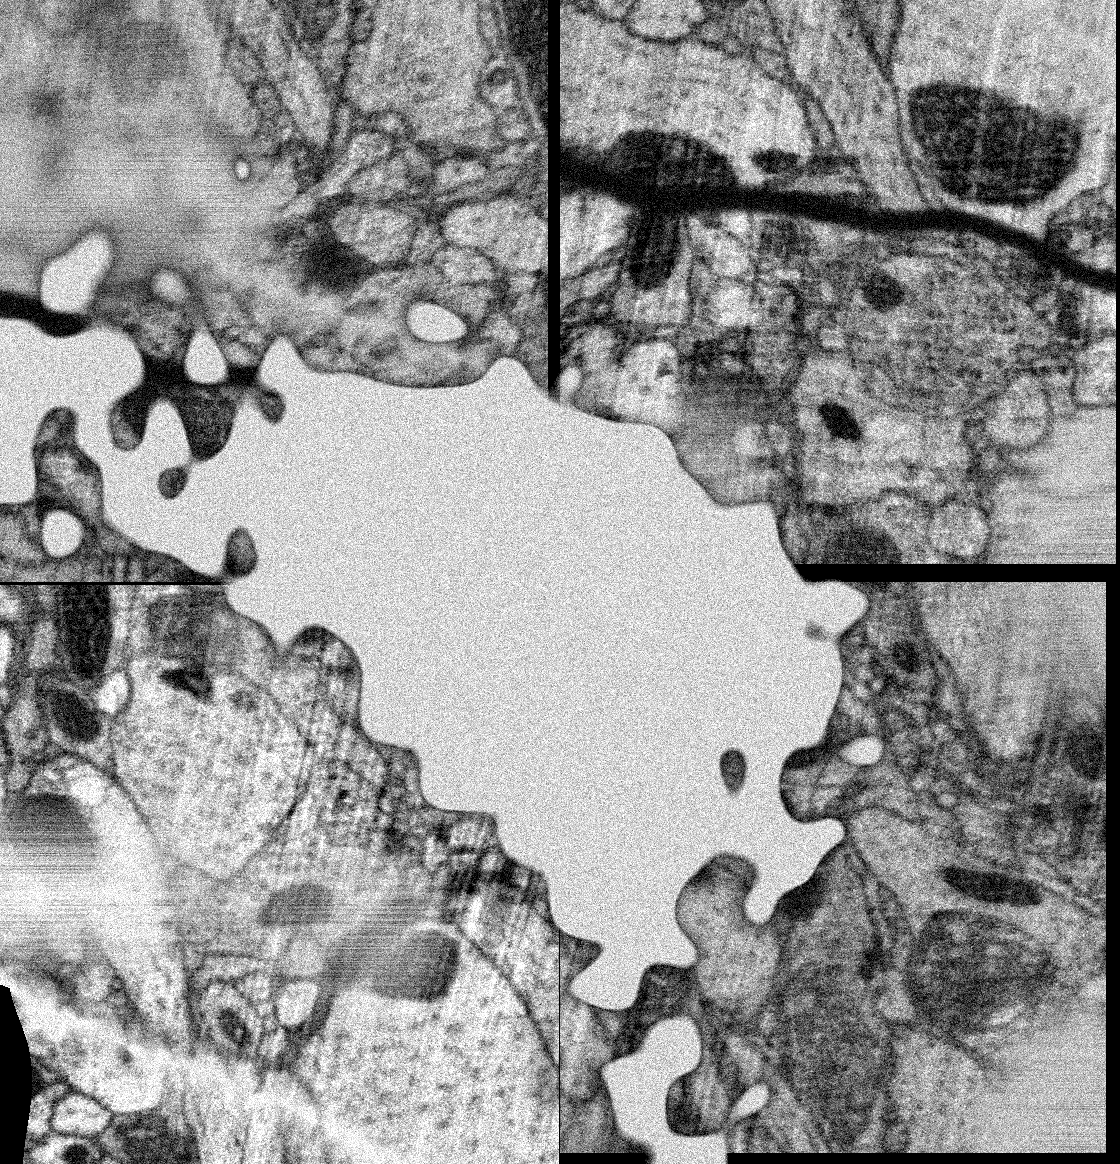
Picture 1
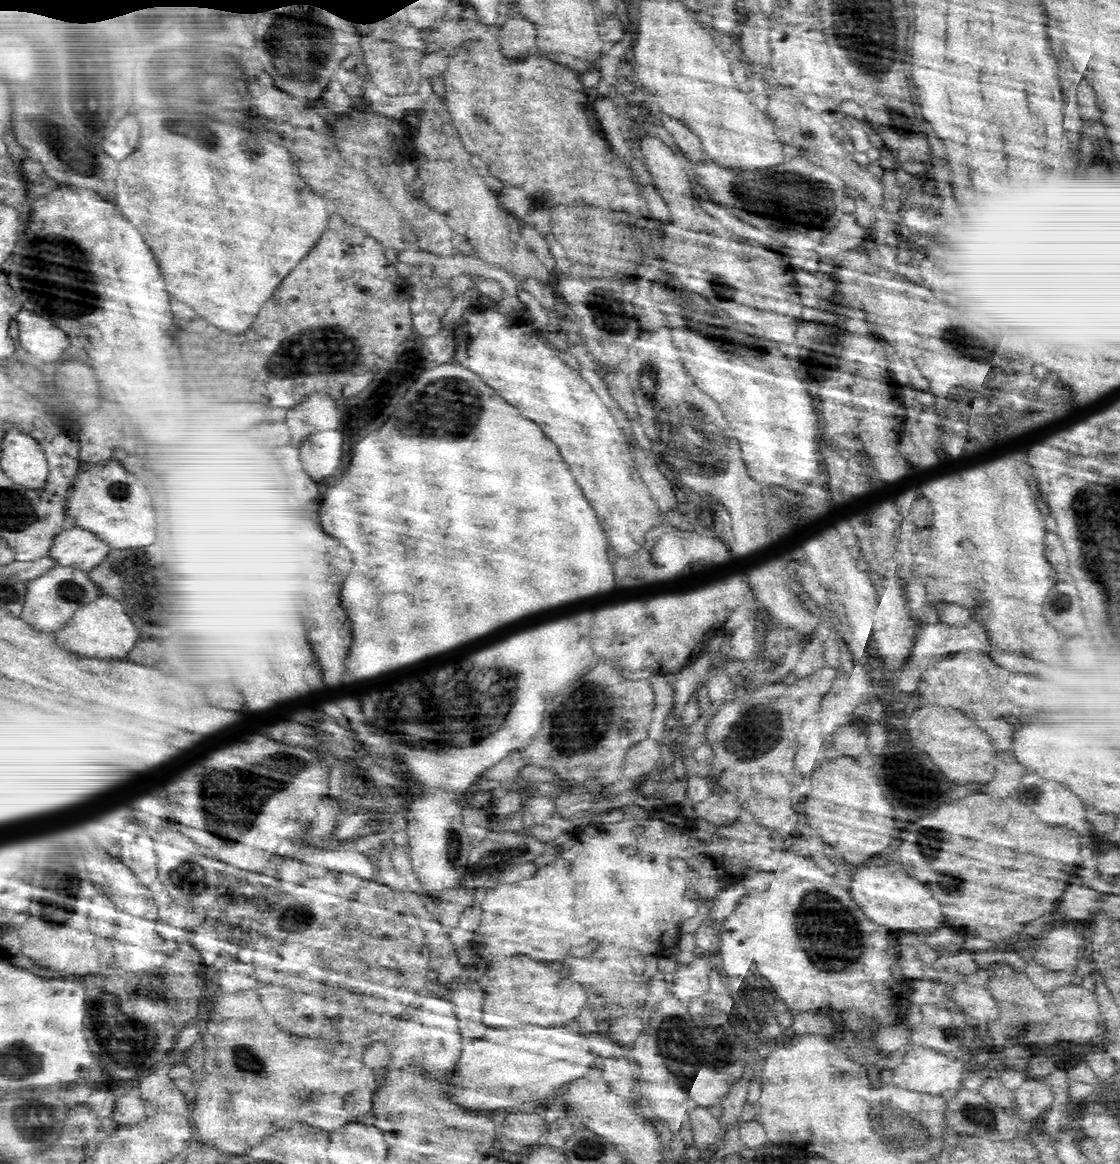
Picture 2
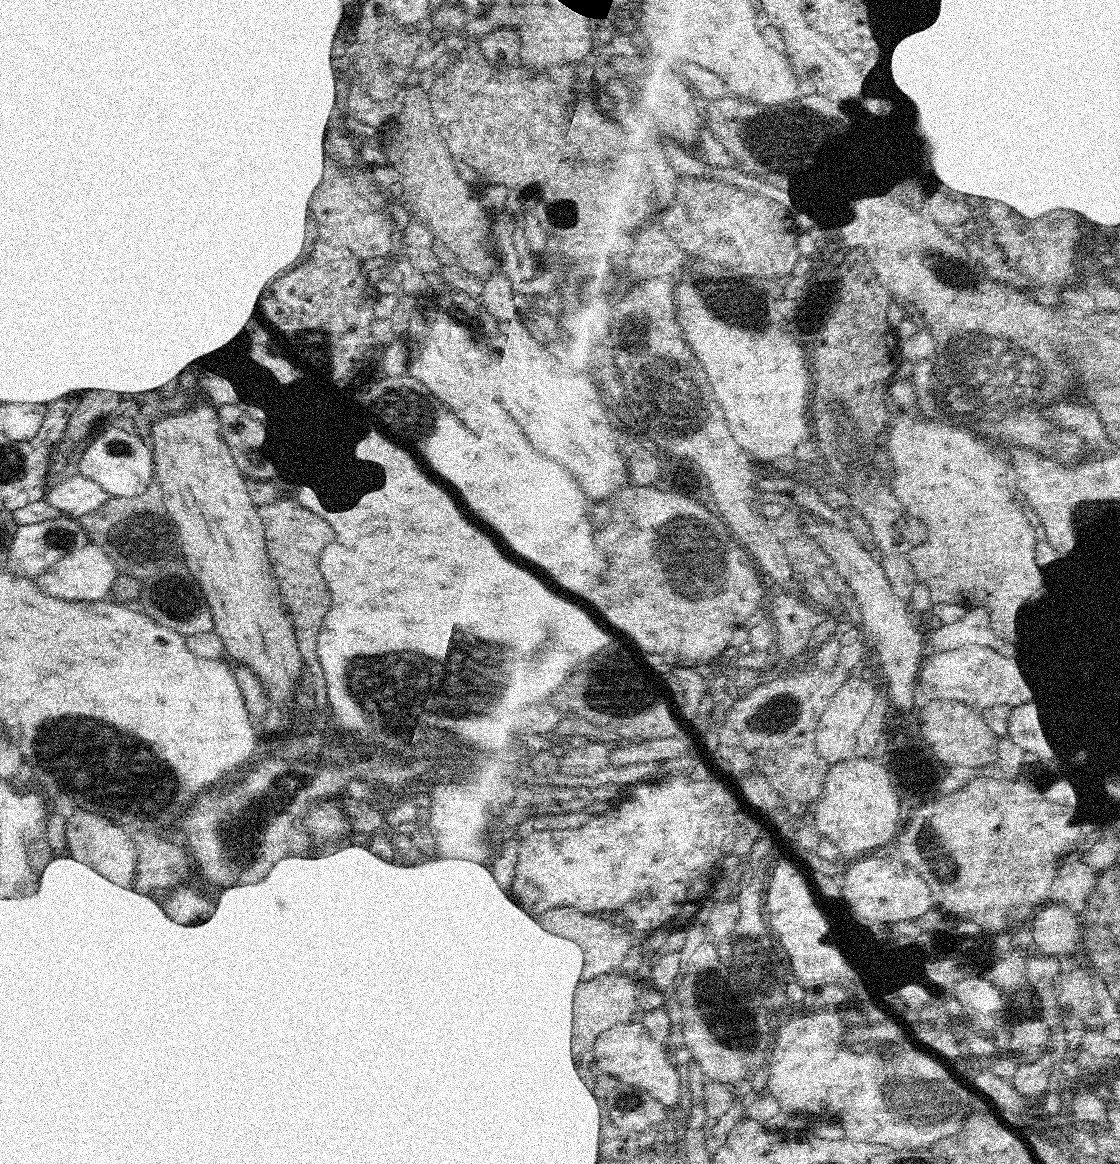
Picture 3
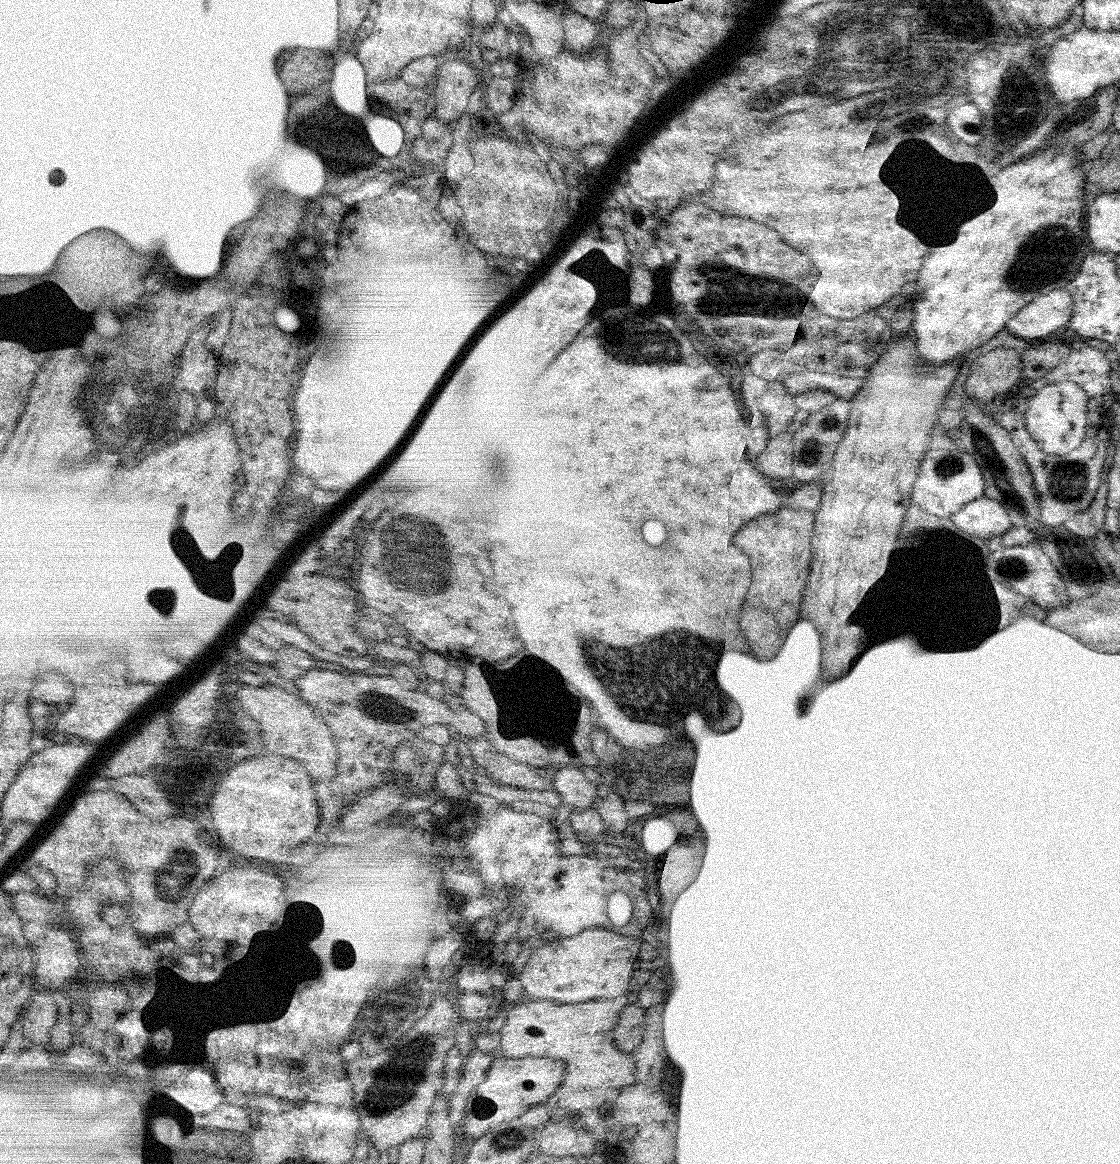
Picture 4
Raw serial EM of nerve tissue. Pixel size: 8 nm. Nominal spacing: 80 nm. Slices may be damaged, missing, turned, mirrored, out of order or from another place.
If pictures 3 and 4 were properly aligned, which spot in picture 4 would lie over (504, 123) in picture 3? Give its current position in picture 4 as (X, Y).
(575, 101)

